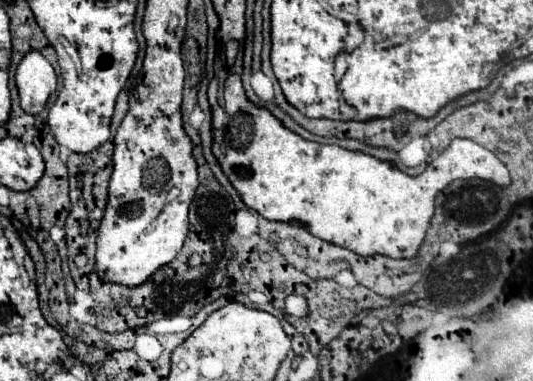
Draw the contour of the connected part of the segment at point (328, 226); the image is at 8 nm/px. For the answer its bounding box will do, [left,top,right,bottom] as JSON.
[209,91,511,259]

